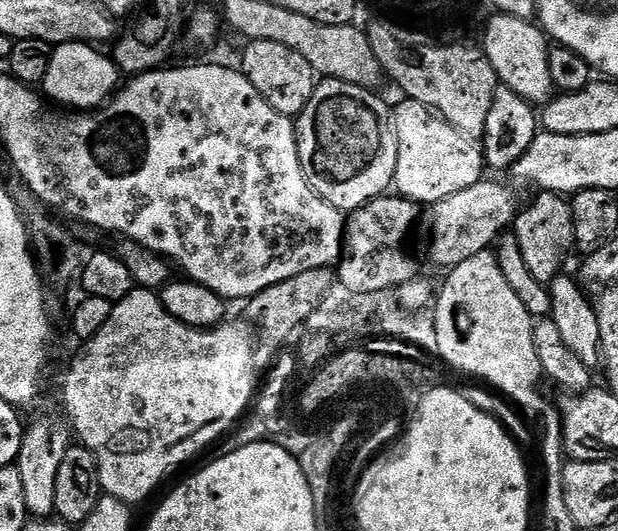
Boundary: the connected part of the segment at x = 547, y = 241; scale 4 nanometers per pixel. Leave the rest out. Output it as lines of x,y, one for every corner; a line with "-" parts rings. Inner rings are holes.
539,191
535,196
538,197
526,209
523,207
515,215
512,234
520,242
524,262
528,262
528,270
532,270
532,274
541,284
549,285
550,281
563,271
562,263
574,248
572,210
570,200
565,195

